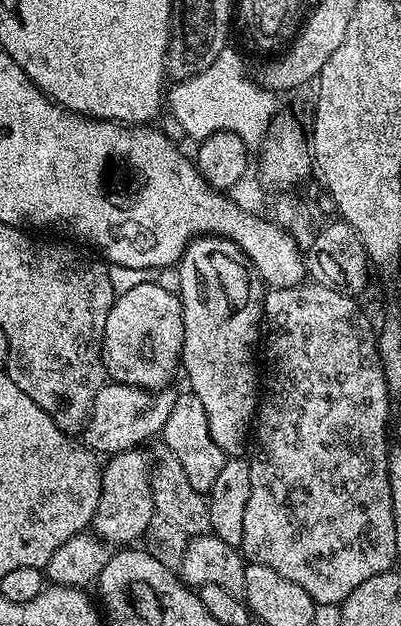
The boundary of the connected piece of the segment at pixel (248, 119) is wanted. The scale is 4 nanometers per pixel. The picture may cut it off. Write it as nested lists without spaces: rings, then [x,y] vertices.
[[[228,48],[221,52],[221,56],[217,56],[217,60],[213,60],[213,64],[209,64],[209,68],[176,81],[172,90],[170,87],[169,110],[171,106],[171,114],[175,117],[176,124],[189,137],[195,138],[194,140],[208,138],[217,132],[229,132],[236,134],[248,148],[259,148],[263,145],[263,138],[271,126],[271,121],[274,120],[276,114],[280,113],[281,106],[278,102],[280,99],[273,90],[268,90],[256,79],[255,82],[247,75],[247,66],[243,63],[242,56],[234,48]]]

